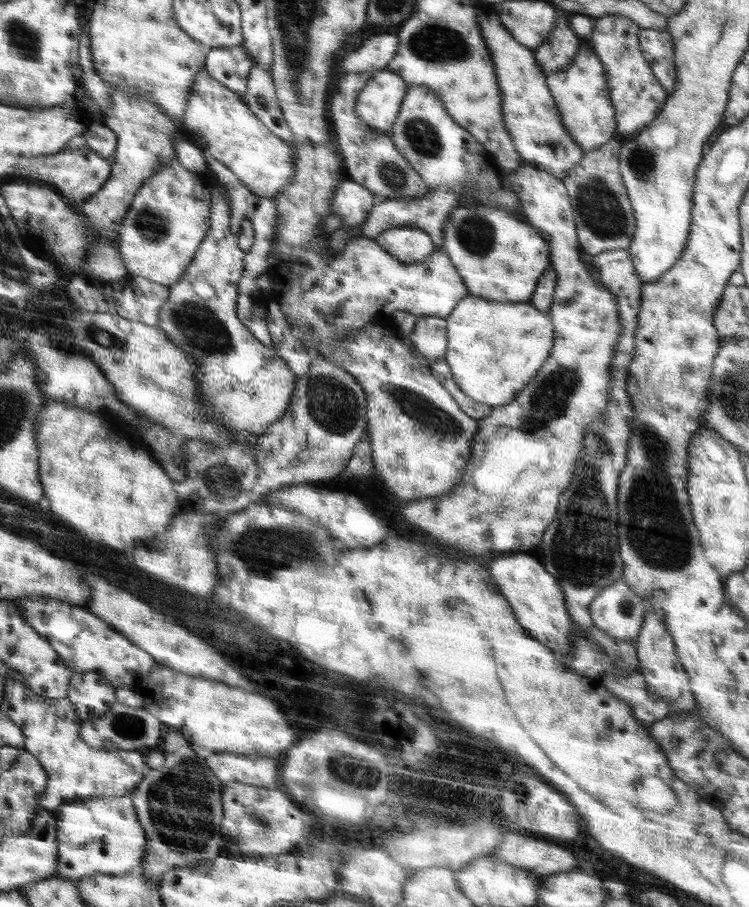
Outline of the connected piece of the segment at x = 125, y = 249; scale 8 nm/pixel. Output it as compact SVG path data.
M177 160L162 166L154 176L142 183L137 196L134 196L133 202L130 203L129 210L122 217L116 237L116 250L122 256L126 272L164 287L177 284L210 230L211 204L212 195L209 192L208 182L202 175L184 168Z

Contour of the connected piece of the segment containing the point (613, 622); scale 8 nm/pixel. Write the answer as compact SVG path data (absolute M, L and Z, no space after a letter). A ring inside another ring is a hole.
M618 579L598 592L589 604L594 627L618 640L635 641L647 612L647 603L630 585Z

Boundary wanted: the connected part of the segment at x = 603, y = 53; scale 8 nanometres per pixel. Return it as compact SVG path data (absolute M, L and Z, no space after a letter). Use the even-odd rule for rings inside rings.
M609 14L594 19L593 31L587 39L608 73L608 93L616 111L617 130L626 137L644 130L658 116L667 99L666 89L658 83L651 63L642 55L638 38L641 29L640 25L624 15Z

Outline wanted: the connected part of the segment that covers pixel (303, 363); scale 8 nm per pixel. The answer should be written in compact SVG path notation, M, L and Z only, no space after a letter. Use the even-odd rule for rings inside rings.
M277 301L267 302L267 326L271 339L273 340L273 348L276 353L288 363L288 367L300 378L308 373L310 368L311 357L309 351L304 348L299 342L299 339L294 338L291 334L291 329L288 327L285 316L280 309L280 304Z

